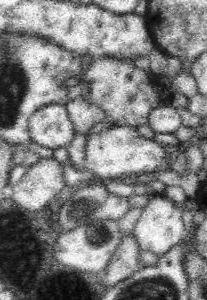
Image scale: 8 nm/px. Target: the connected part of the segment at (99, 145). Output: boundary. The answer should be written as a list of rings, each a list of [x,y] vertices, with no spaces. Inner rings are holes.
[[[111,125],[106,127],[101,133],[89,133],[87,134],[87,141],[85,141],[85,159],[84,169],[89,171],[91,175],[94,175],[95,181],[101,180],[116,180],[118,177],[135,177],[143,173],[154,173],[156,167],[161,163],[163,157],[167,152],[173,152],[168,150],[164,145],[157,144],[151,139],[145,139],[141,137],[135,128],[128,125]]]

